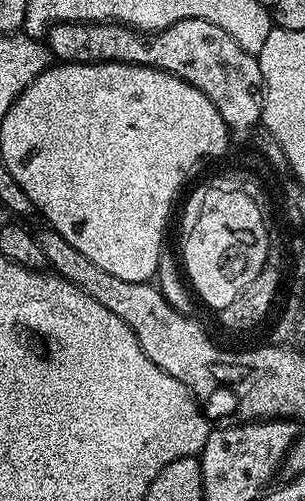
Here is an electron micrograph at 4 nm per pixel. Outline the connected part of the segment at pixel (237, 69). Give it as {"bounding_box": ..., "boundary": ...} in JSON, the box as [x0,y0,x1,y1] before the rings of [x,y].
{"bounding_box":[44,19,264,134],"boundary":[[[180,19],[180,23],[172,23],[167,29],[153,31],[143,31],[116,21],[59,21],[58,24],[49,26],[44,41],[49,46],[51,54],[62,63],[98,65],[101,61],[115,61],[125,65],[152,67],[176,75],[199,89],[204,95],[208,95],[216,111],[220,111],[227,129],[235,134],[249,134],[262,120],[264,86],[257,56],[244,51],[244,47],[240,47],[237,39],[228,35],[224,27],[216,27],[216,23],[208,19]]]}

